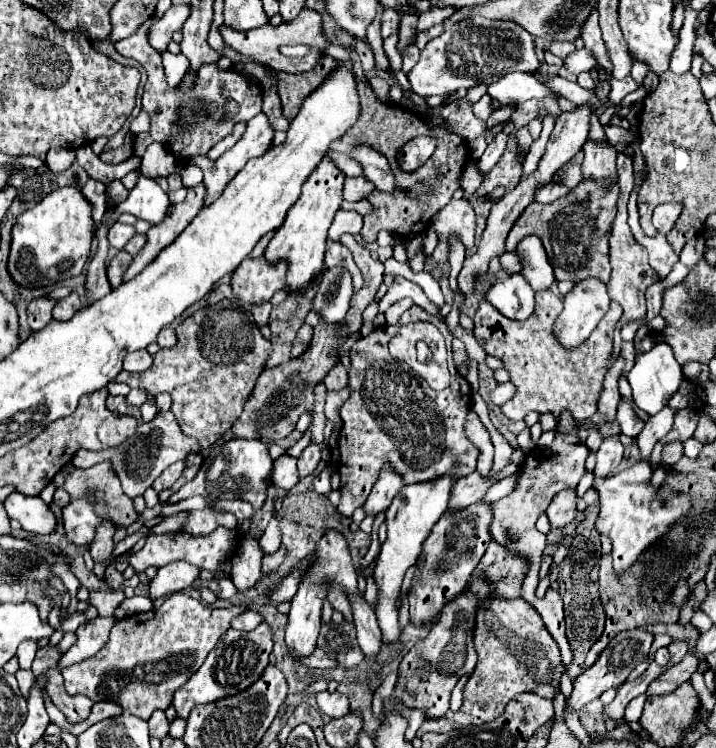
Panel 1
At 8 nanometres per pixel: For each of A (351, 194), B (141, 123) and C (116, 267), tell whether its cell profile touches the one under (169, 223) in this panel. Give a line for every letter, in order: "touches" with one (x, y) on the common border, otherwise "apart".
A: apart
B: apart
C: touches (127, 268)

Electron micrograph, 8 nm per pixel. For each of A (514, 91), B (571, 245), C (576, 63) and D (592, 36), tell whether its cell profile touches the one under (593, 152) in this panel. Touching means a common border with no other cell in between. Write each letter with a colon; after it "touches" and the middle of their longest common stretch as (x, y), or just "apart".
A: apart
B: touches (599, 179)
C: apart
D: apart

